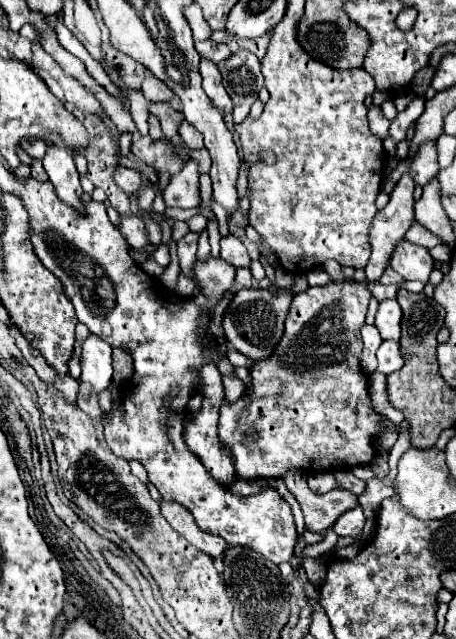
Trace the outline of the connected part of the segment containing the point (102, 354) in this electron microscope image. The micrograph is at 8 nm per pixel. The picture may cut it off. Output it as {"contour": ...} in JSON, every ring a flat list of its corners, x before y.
{"contour":[[88,335,82,345,82,375,80,381,88,383,96,395,108,389,112,381,112,347,96,335]]}

